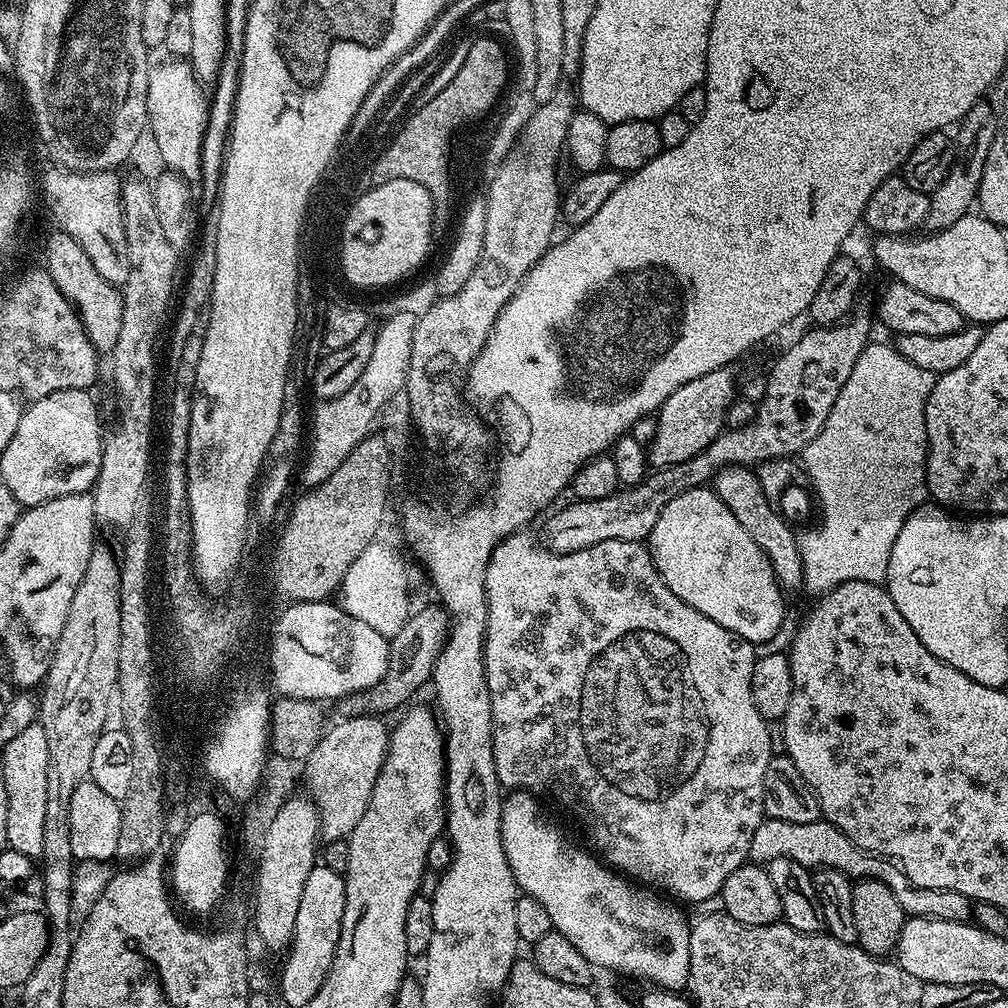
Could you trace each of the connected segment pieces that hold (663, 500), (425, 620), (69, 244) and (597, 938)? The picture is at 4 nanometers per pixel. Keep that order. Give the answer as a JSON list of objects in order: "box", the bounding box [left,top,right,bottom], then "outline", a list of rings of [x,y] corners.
[{"box":[543,310,873,554],"outline":[[[856,310],[838,324],[809,327],[809,332],[801,340],[796,340],[776,361],[772,369],[767,369],[766,394],[756,404],[756,415],[749,425],[741,429],[725,430],[715,436],[706,446],[704,452],[694,454],[694,458],[686,458],[686,462],[675,464],[669,468],[656,468],[649,471],[646,479],[638,484],[621,487],[606,498],[593,500],[573,499],[572,504],[560,508],[544,524],[543,547],[550,552],[570,554],[578,550],[586,550],[598,542],[634,542],[635,544],[647,541],[648,535],[654,530],[654,522],[662,514],[662,510],[678,494],[691,488],[705,487],[722,468],[729,468],[732,464],[741,466],[759,466],[767,460],[795,457],[803,453],[804,447],[826,426],[826,418],[830,418],[830,410],[834,410],[834,402],[838,402],[838,394],[842,394],[842,386],[846,386],[846,378],[850,378],[850,370],[854,370],[854,362],[862,354],[864,347],[873,339],[872,320],[866,313]]]},{"box":[339,607,450,717],"outline":[[[443,607],[424,608],[420,613],[409,615],[402,630],[391,637],[388,645],[388,669],[386,674],[379,680],[373,688],[368,689],[366,694],[355,696],[345,696],[339,701],[339,715],[341,717],[362,716],[368,713],[385,714],[392,712],[395,708],[403,709],[409,703],[408,699],[427,685],[432,678],[432,671],[441,659],[440,651],[444,648],[444,643],[448,640],[450,633],[450,616]]]},{"box":[44,230,123,354],"outline":[[[56,230],[56,233],[49,238],[48,245],[44,248],[44,260],[47,272],[54,278],[54,284],[75,306],[82,326],[96,351],[101,354],[111,353],[118,342],[118,334],[122,334],[123,291],[117,285],[106,282],[106,278],[102,278],[98,270],[94,270],[90,254],[86,254],[80,243],[63,230]]]},{"box":[502,790,690,992],"outline":[[[512,790],[503,797],[502,846],[516,879],[517,889],[534,898],[550,914],[553,929],[560,932],[597,969],[609,968],[636,980],[649,980],[656,988],[680,992],[688,983],[690,970],[690,920],[687,920],[671,899],[657,894],[651,887],[641,886],[625,878],[619,871],[605,866],[588,852],[564,837],[564,832],[548,816],[540,813],[537,797],[531,792]]]}]

